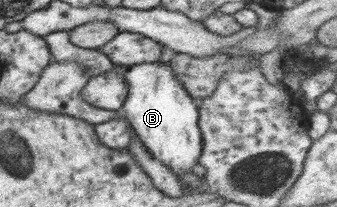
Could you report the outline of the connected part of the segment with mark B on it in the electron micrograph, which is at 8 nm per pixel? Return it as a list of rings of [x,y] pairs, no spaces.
[[[164,54],[159,61],[128,66],[124,80],[129,93],[121,113],[152,156],[180,179],[181,174],[192,173],[191,167],[198,163],[203,144],[198,126],[198,102],[181,87],[170,60],[171,57]]]

